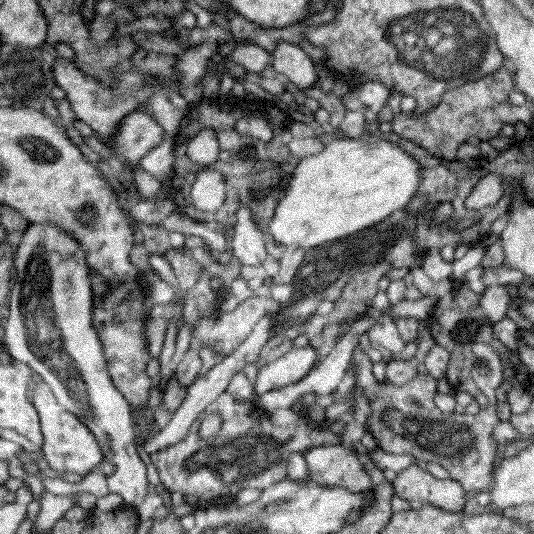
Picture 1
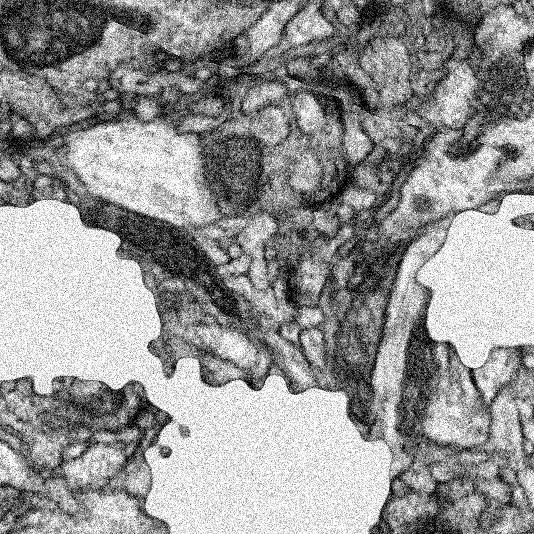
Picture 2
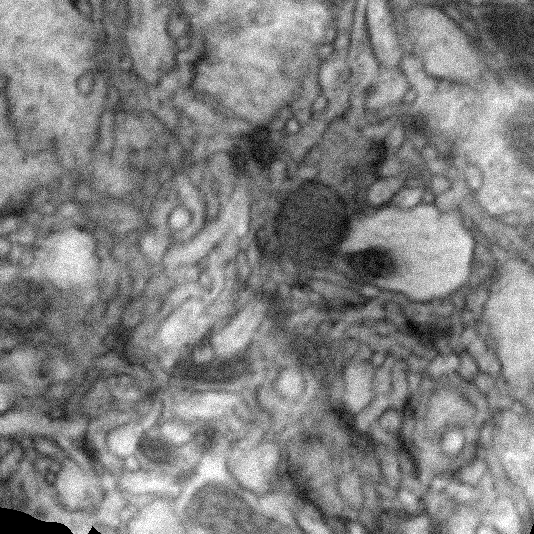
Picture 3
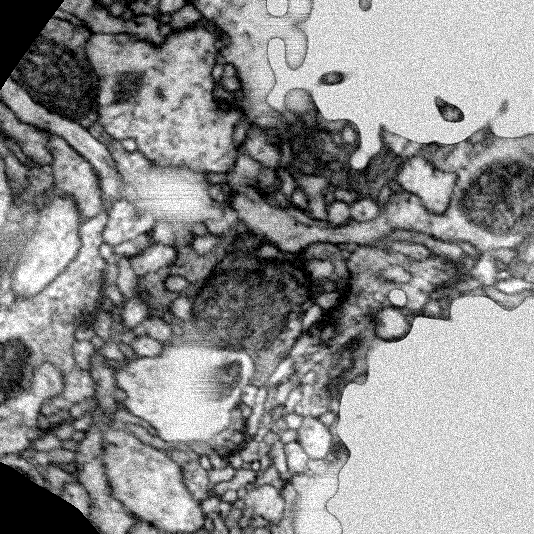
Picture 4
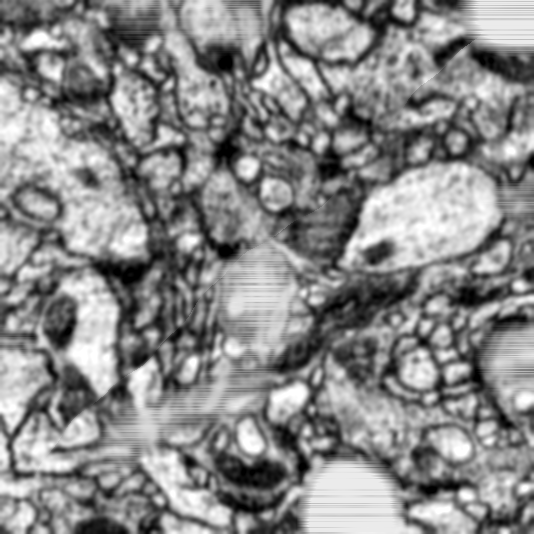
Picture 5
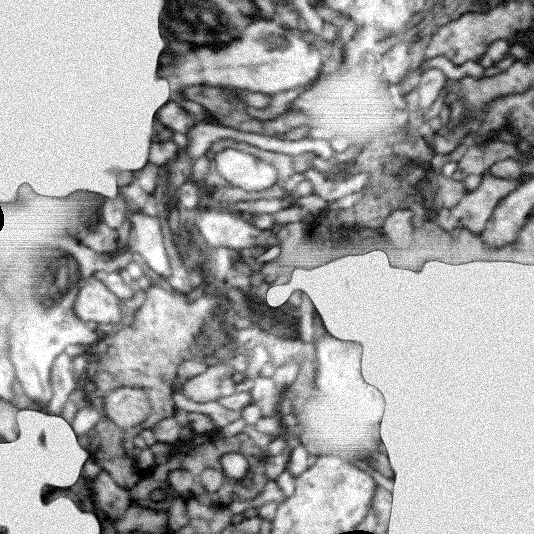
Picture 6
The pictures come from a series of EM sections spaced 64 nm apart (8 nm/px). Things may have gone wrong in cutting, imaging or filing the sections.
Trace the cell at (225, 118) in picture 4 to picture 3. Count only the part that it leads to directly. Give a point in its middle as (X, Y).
(281, 17)

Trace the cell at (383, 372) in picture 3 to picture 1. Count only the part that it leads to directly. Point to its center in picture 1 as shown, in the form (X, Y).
(396, 289)

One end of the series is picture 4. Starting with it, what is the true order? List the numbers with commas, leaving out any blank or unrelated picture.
4, 3, 6, 5, 2, 1

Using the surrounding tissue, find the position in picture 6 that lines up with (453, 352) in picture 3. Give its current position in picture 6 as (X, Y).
(281, 446)

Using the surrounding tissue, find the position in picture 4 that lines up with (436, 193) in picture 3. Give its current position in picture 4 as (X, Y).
(119, 354)

